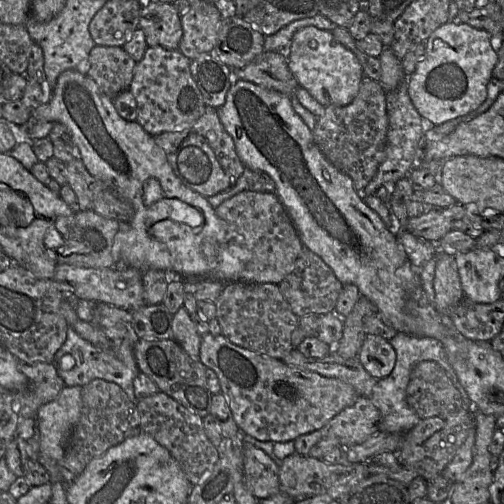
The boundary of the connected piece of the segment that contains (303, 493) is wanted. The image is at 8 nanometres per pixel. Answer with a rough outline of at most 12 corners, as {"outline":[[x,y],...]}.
{"outline":[[294,453],[279,462],[294,500],[338,500],[369,475],[368,463],[326,463]]}

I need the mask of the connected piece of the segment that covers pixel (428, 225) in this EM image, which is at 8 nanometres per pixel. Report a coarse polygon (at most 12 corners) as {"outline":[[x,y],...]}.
{"outline":[[441,209],[408,219],[407,231],[436,243],[452,230]]}

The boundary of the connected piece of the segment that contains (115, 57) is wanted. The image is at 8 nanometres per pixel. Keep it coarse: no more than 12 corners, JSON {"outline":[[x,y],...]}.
{"outline":[[95,45],[88,76],[110,98],[129,89],[137,62]]}

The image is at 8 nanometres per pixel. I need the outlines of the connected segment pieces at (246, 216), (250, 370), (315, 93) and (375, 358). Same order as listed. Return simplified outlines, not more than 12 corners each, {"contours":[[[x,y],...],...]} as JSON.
{"contours":[[[277,195],[215,208],[237,282],[277,285],[305,248]],[[202,335],[240,430],[294,441],[360,396],[346,382]],[[331,31],[295,33],[288,67],[323,107],[346,106],[364,77]],[[365,335],[357,357],[376,379],[391,374],[396,351]]]}

